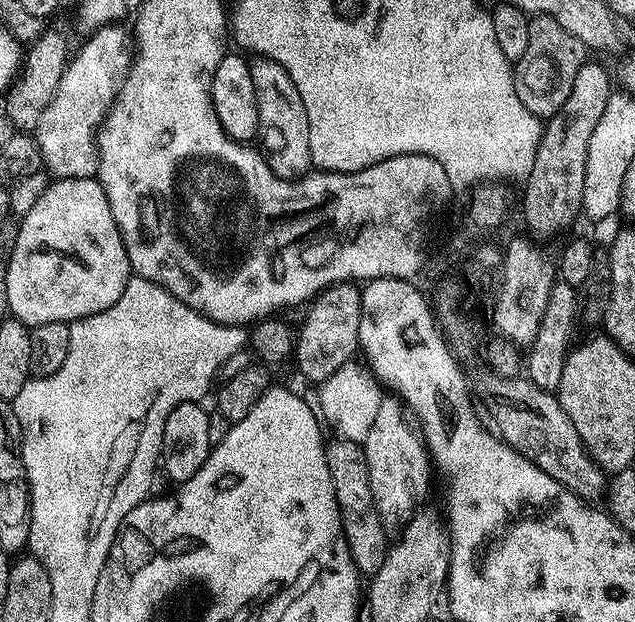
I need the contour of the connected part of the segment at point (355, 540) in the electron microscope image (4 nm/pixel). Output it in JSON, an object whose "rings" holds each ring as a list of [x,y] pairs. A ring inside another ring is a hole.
{"rings":[[[333,439],[326,444],[325,458],[327,471],[331,471],[331,487],[335,487],[335,503],[341,516],[341,536],[351,551],[357,572],[362,575],[375,574],[379,567],[383,567],[387,552],[387,529],[381,524],[381,517],[375,511],[375,503],[371,499],[371,475],[367,475],[364,448],[355,442]]]}

